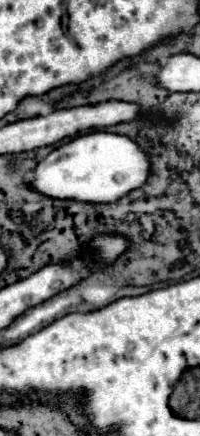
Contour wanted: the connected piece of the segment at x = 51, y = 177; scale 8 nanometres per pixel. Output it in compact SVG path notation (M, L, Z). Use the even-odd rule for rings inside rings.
M92 131L74 137L72 141L54 149L34 169L30 187L46 197L76 199L84 203L114 203L134 189L140 189L150 177L150 157L124 135L108 131Z

